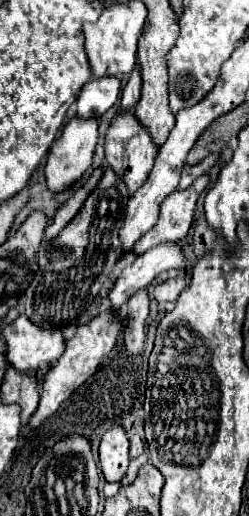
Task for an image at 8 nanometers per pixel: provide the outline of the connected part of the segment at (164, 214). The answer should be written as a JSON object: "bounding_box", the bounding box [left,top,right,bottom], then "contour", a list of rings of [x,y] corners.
{"bounding_box":[134,176,210,254],"contour":[[[200,176],[190,188],[186,190],[174,190],[170,198],[166,198],[160,206],[158,222],[148,234],[134,246],[134,254],[144,254],[146,250],[162,244],[162,242],[180,242],[186,232],[192,226],[194,220],[194,208],[200,198],[200,194],[208,188],[210,178]]]}

